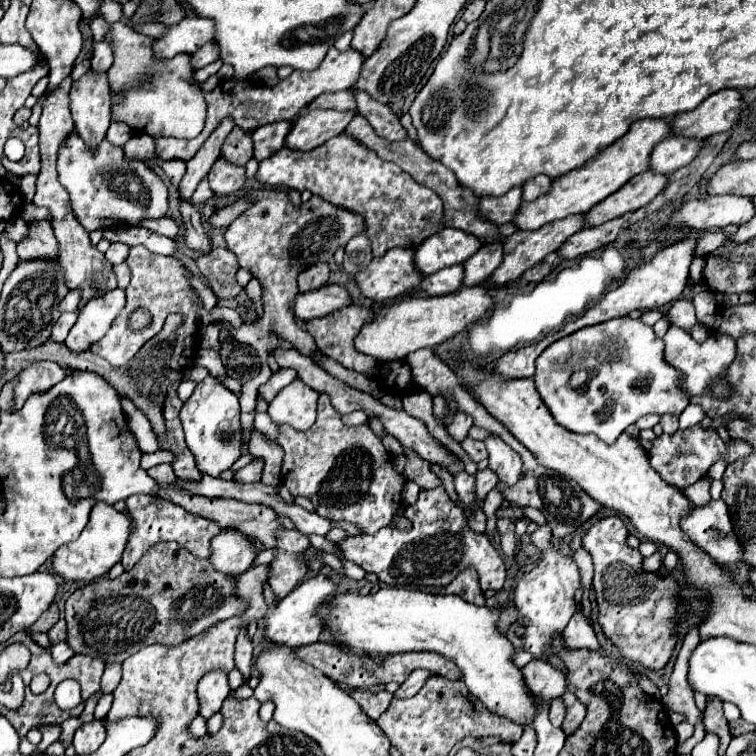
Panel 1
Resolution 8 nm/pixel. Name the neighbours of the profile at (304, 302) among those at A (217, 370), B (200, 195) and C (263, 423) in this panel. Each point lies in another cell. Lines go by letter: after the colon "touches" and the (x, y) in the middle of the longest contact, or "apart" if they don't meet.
A: apart
B: apart
C: apart

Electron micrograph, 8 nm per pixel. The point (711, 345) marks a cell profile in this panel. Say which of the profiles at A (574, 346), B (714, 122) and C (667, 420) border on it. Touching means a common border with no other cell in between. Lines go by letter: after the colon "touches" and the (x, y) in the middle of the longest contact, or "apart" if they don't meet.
A: touches (674, 369)
B: apart
C: apart

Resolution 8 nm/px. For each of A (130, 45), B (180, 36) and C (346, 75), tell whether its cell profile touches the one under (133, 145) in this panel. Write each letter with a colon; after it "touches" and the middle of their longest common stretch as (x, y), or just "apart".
A: touches (144, 133)
B: apart
C: touches (156, 150)

